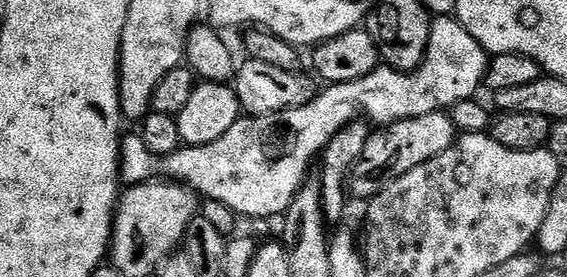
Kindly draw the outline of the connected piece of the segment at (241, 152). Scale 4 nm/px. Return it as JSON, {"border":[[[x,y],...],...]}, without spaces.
{"border":[[[438,16],[432,21],[432,32],[430,33],[430,43],[428,44],[428,52],[426,59],[422,61],[422,66],[418,70],[412,72],[399,72],[393,70],[391,66],[379,64],[376,69],[368,76],[364,76],[360,80],[348,80],[347,82],[335,82],[325,87],[326,91],[315,93],[314,99],[308,104],[304,104],[295,110],[285,110],[284,112],[276,112],[275,114],[259,114],[257,116],[243,116],[239,118],[236,124],[232,124],[232,128],[228,128],[228,132],[224,132],[224,136],[220,136],[220,140],[212,140],[212,144],[204,144],[203,146],[187,146],[183,145],[176,152],[171,154],[153,154],[148,148],[148,144],[144,144],[141,133],[134,132],[134,134],[127,133],[122,139],[122,160],[120,163],[120,178],[126,186],[139,186],[145,182],[152,182],[155,180],[169,180],[172,182],[181,182],[183,186],[190,187],[196,194],[211,198],[212,200],[220,200],[220,204],[228,204],[228,208],[232,208],[234,213],[246,218],[274,218],[285,215],[287,208],[292,204],[292,200],[298,195],[298,190],[302,183],[306,181],[308,175],[311,173],[312,167],[315,165],[316,159],[325,150],[326,145],[333,140],[338,132],[343,130],[345,126],[355,120],[361,119],[363,116],[365,121],[373,124],[375,127],[381,128],[383,126],[391,126],[400,120],[408,120],[416,116],[428,116],[428,112],[436,112],[437,110],[449,111],[451,106],[460,104],[464,100],[474,98],[477,95],[477,90],[483,89],[486,80],[486,68],[488,65],[488,55],[486,50],[479,44],[472,36],[472,32],[468,32],[468,28],[464,28],[464,24],[459,22],[454,16]]]}

